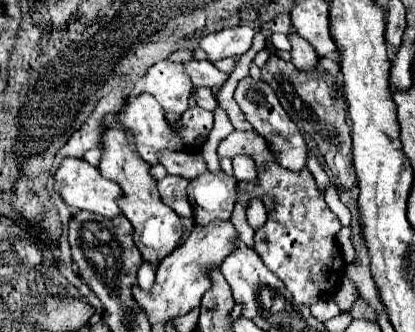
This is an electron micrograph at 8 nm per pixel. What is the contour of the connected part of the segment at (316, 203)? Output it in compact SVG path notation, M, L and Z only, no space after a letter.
M233 130L227 138L221 140L217 154L220 157L249 154L259 168L257 196L251 198L261 198L263 194L275 196L273 214L269 214L265 226L255 232L255 252L261 256L265 266L285 282L287 290L293 294L293 300L297 304L311 306L321 298L329 298L335 292L345 270L343 254L335 244L335 234L341 230L341 222L325 204L311 172L291 172L281 168L273 160L267 142L261 140L261 136L257 136L257 132L253 130Z

